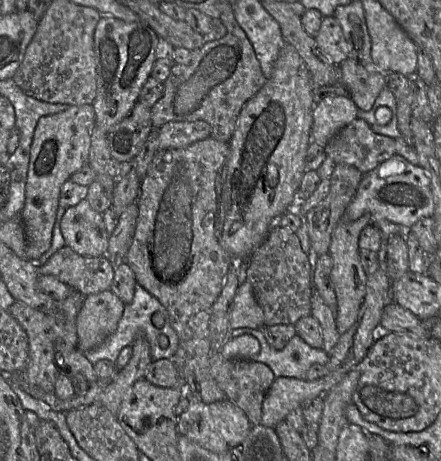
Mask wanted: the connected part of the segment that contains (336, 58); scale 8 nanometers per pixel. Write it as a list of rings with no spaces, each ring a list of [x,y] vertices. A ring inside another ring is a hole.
[[[323,17],[319,32],[314,39],[320,52],[333,64],[340,65],[349,57],[349,46],[335,17]]]

